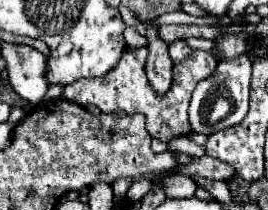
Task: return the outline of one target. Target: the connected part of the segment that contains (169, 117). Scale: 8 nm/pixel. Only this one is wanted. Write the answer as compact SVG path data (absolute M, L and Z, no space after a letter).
M140 47L140 49L126 49L120 63L116 65L116 71L110 71L104 79L88 79L88 81L80 81L80 83L72 83L70 87L64 89L62 97L68 97L70 101L78 103L78 105L96 105L100 107L102 113L114 113L118 109L126 111L126 113L144 113L146 115L146 129L150 133L150 137L154 139L160 139L164 143L170 143L172 139L176 137L188 137L188 133L192 133L192 127L188 123L188 103L190 103L190 97L192 97L192 91L196 89L196 83L206 79L208 75L212 75L212 71L216 69L218 61L212 53L208 51L192 51L192 55L188 55L186 59L182 61L174 61L172 63L172 87L164 93L164 95L158 95L152 85L148 83L148 77L146 77L146 59L148 59L148 47Z

